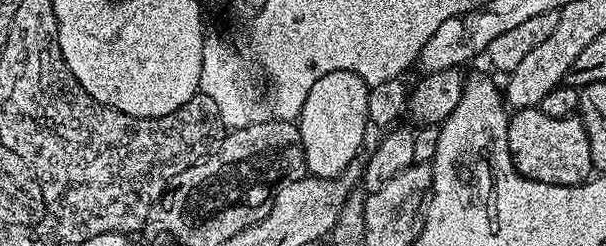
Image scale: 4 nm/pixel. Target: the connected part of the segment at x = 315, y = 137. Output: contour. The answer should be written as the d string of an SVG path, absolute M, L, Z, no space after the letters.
M332 71L307 93L299 126L301 148L305 150L305 165L310 176L319 179L336 179L346 174L349 162L353 159L353 83L355 76L349 71Z

